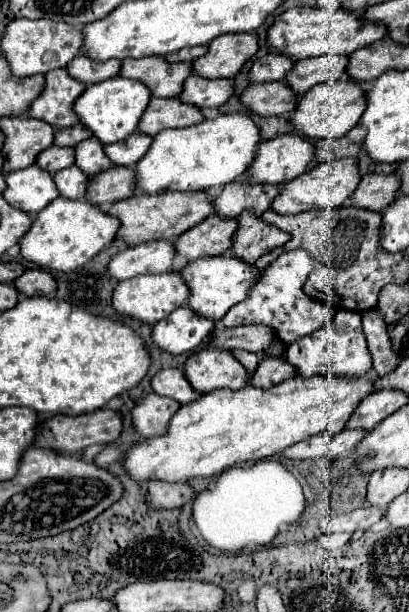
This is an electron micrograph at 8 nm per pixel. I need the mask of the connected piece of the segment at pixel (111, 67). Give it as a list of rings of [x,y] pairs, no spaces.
[[[78,54],[76,58],[72,58],[66,66],[68,74],[90,86],[90,84],[96,84],[96,82],[102,82],[102,80],[108,80],[108,78],[114,78],[120,70],[120,62],[118,60],[108,60],[108,62],[92,62],[90,58],[86,58],[84,54]]]

